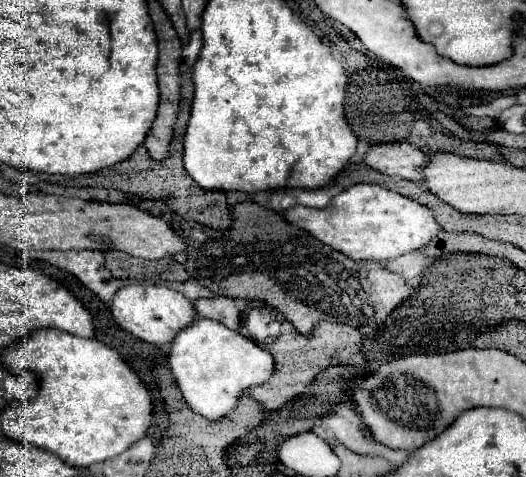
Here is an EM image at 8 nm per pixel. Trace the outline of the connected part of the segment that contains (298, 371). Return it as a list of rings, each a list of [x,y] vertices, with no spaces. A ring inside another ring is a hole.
[[[280,322],[280,332],[276,338],[264,338],[268,342],[258,342],[266,344],[268,352],[274,358],[274,374],[270,376],[268,382],[248,388],[248,394],[260,402],[266,410],[278,410],[292,398],[300,396],[304,388],[314,380],[314,376],[324,370],[326,366],[336,366],[336,364],[352,364],[352,366],[361,366],[364,364],[364,356],[360,354],[360,342],[362,334],[348,326],[348,324],[332,324],[332,322],[318,322],[312,330],[310,336],[298,334],[298,330],[288,322]]]

